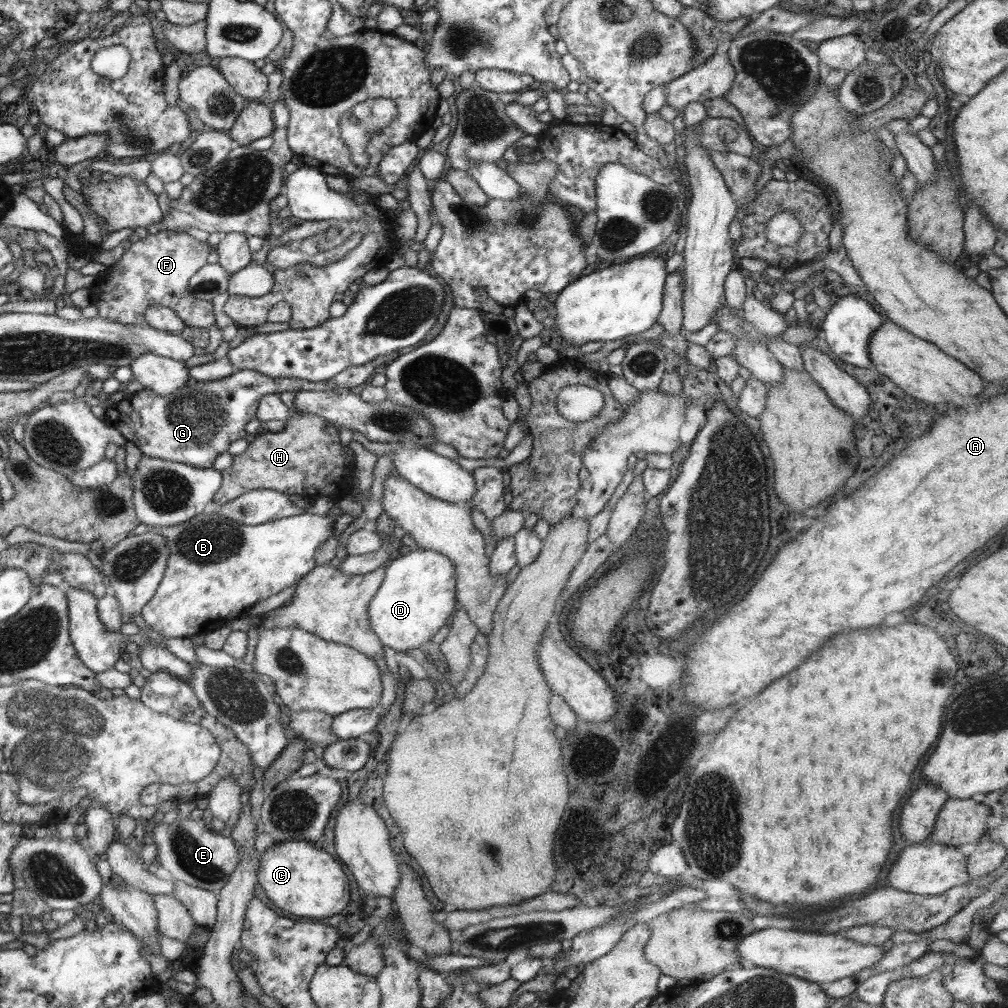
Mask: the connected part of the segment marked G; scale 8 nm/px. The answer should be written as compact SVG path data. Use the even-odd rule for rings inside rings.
M387 355L380 356L361 367L348 367L328 380L314 382L292 376L287 376L286 378L266 376L254 370L239 370L226 378L208 382L190 378L185 387L174 391L172 395L162 396L150 389L142 389L134 394L127 394L113 408L105 410L105 419L128 442L132 442L134 446L137 446L143 456L173 460L196 468L212 468L216 457L228 450L232 440L245 438L246 430L244 430L244 426L254 418L256 408L259 405L258 400L261 400L262 396L271 394L292 395L300 391L330 391L335 387L352 388L360 386L360 384L366 382L368 376L375 375L382 369L382 366L384 368L386 360L388 360Z

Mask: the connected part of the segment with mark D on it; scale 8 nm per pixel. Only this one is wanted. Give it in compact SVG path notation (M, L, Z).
M417 549L386 566L382 585L368 605L368 621L383 646L404 652L418 648L446 624L458 608L454 564L440 552Z

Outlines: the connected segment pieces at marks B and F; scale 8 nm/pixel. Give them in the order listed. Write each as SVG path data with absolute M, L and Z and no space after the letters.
M208 510L172 528L153 529L141 522L136 528L138 534L155 530L166 539L166 547L173 553L161 586L152 600L142 608L142 620L167 638L188 638L222 628L247 612L250 607L286 590L298 579L305 578L316 565L315 552L320 544L336 536L334 524L326 515L306 512L248 526L216 513L208 513Z
M163 230L156 234L148 233L142 239L132 239L131 246L124 250L122 256L94 277L94 282L89 289L91 302L98 308L97 316L120 324L134 324L136 320L142 320L145 312L154 304L161 304L166 308L174 309L174 312L177 312L189 326L210 328L215 324L212 301L198 299L189 288L193 276L206 265L206 260L210 256L210 247L208 242L198 242L196 238L182 230Z

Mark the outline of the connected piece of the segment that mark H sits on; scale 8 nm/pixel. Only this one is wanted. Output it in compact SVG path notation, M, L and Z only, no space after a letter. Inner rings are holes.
M296 411L296 416L289 416L281 432L261 430L243 453L234 455L233 466L221 471L224 486L214 501L230 502L250 490L275 490L304 496L312 502L329 494L336 503L337 496L350 492L355 456L353 463L345 459L335 424L323 416Z

